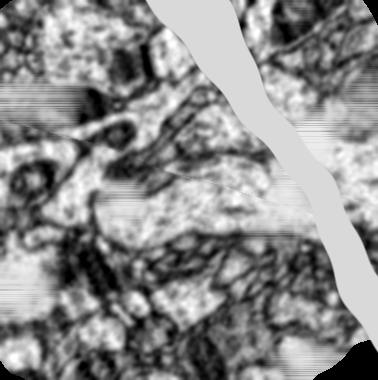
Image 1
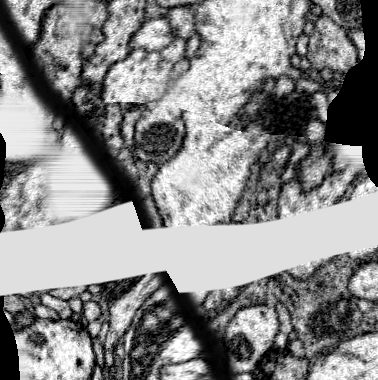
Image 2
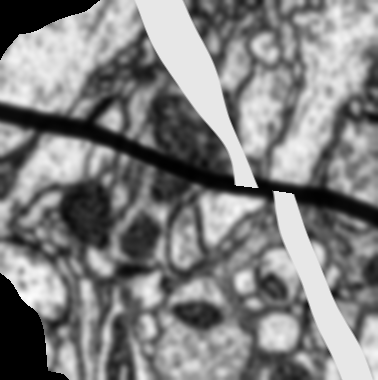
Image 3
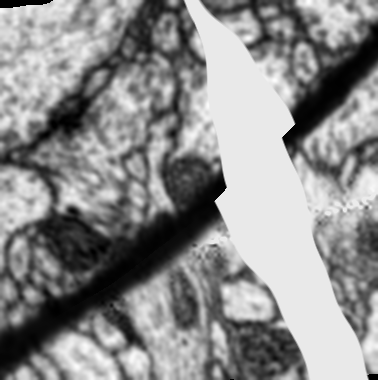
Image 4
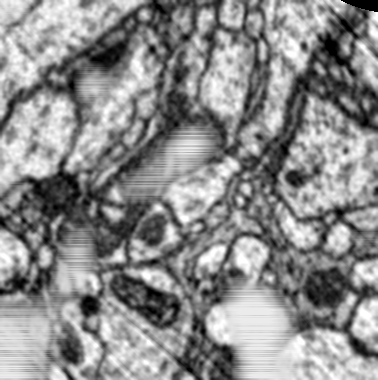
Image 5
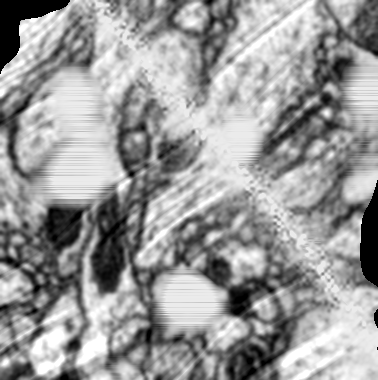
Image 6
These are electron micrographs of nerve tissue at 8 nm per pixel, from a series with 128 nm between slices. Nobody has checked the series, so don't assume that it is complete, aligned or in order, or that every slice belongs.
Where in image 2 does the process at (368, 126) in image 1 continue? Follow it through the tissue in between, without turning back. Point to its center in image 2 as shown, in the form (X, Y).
(181, 16)

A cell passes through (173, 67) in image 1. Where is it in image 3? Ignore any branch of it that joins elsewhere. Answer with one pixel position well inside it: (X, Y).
(59, 156)

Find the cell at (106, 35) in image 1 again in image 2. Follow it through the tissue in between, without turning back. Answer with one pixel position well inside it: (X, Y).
(22, 203)

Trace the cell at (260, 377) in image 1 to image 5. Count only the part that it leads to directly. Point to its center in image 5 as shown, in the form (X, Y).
(370, 276)

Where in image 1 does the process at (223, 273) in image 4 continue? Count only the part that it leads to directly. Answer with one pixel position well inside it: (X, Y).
(187, 301)

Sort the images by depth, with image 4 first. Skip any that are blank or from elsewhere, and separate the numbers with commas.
4, 5, 3, 2, 6, 1

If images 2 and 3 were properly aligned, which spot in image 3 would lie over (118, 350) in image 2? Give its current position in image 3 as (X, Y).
(98, 292)

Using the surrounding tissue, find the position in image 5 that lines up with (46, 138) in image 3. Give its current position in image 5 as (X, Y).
(27, 118)

